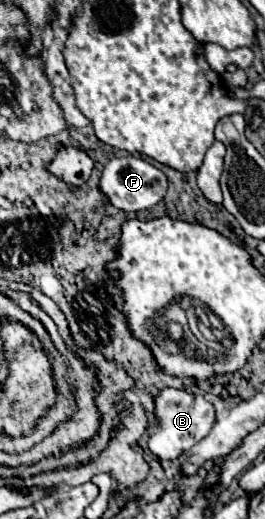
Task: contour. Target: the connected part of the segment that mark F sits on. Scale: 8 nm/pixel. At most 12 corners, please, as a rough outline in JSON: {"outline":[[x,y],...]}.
{"outline":[[128,155],[106,163],[100,189],[124,211],[164,199],[166,175]]}

